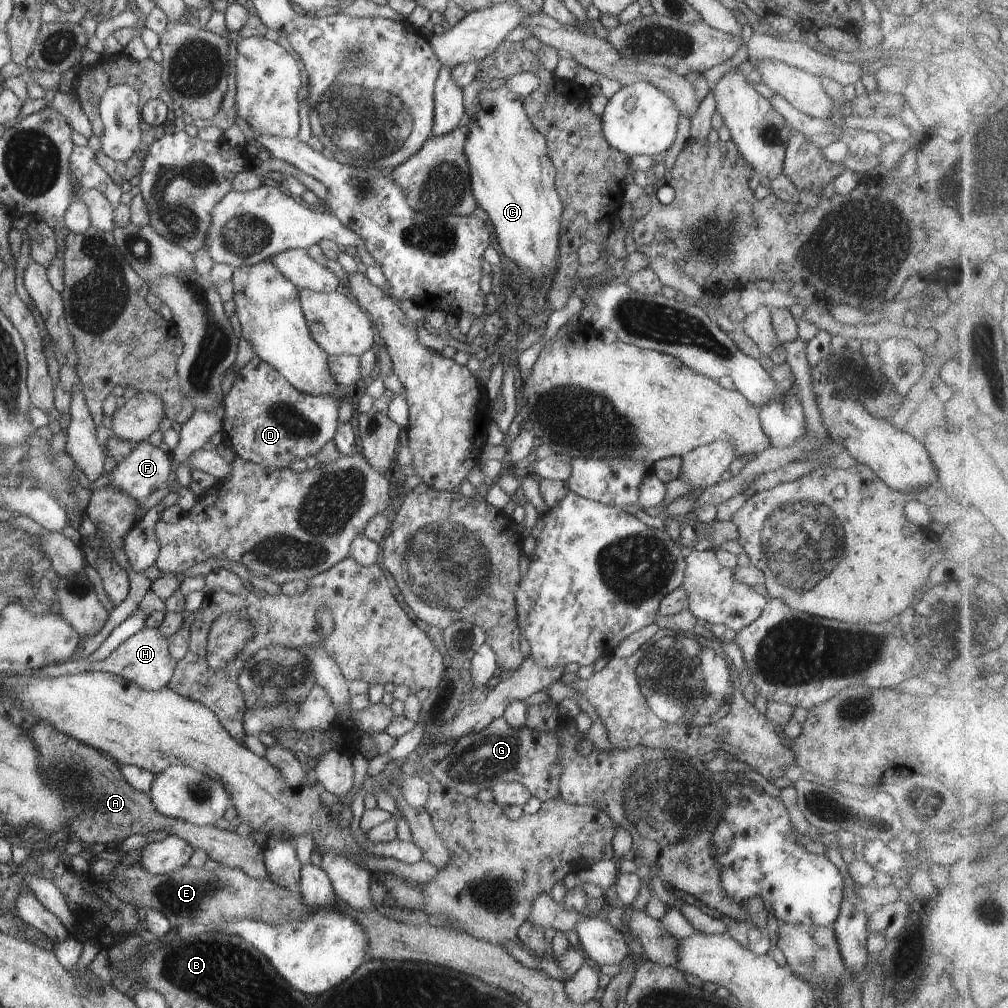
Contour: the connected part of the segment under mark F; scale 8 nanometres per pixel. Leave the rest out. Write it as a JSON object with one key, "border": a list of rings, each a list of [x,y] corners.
{"border":[[[143,441],[136,444],[132,454],[128,454],[120,464],[116,464],[114,470],[104,474],[110,476],[108,486],[118,488],[120,492],[124,490],[130,498],[143,503],[152,493],[167,486],[168,478],[172,474],[172,465],[171,458],[164,447],[152,446],[150,442]]]}

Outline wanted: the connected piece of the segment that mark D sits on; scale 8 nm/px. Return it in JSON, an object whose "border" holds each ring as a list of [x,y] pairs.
{"border":[[[255,357],[242,367],[236,379],[232,382],[232,388],[230,392],[223,399],[224,404],[224,418],[222,420],[222,430],[225,434],[225,445],[228,445],[236,451],[237,459],[244,460],[244,462],[255,463],[262,467],[273,467],[278,469],[290,469],[292,463],[297,460],[304,460],[306,457],[314,456],[324,448],[324,444],[333,440],[334,434],[336,434],[338,424],[338,408],[339,400],[336,400],[336,396],[314,396],[314,394],[306,394],[299,392],[286,378],[283,378],[270,364],[263,362],[260,358]]]}

